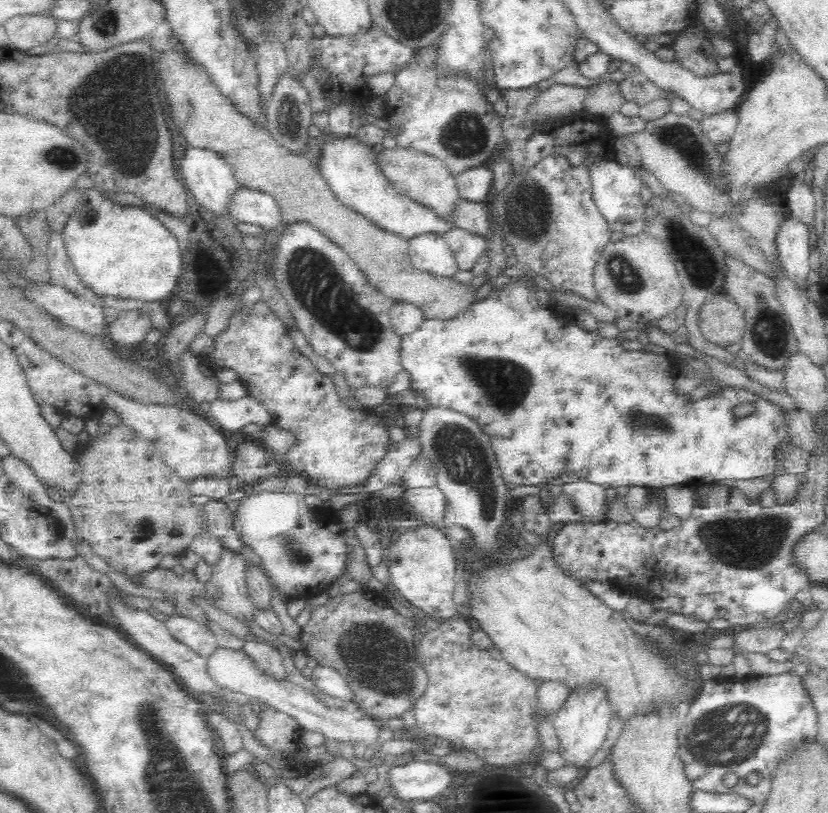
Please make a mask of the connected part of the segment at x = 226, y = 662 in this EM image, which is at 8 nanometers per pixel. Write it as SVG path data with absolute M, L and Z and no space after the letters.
M218 647L211 656L205 659L205 662L208 677L218 687L229 688L231 692L241 692L254 701L263 701L270 706L276 706L278 710L292 714L304 731L317 731L325 738L331 738L337 742L344 741L354 744L356 741L365 741L367 746L374 743L378 737L382 724L377 723L360 708L355 707L350 711L328 709L297 684L288 680L279 681L267 675L242 650L236 651L231 648Z

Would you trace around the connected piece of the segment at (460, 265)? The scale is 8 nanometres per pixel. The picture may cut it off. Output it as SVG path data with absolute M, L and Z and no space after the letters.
M456 226L442 238L454 256L458 271L471 271L476 260L485 256L488 249L489 237L474 234Z

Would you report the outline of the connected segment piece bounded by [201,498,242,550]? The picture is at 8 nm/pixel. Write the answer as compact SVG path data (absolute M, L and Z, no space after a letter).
M212 498L201 507L205 512L208 531L220 539L223 546L241 550L242 540L234 530L233 512L228 509L227 502L223 499Z

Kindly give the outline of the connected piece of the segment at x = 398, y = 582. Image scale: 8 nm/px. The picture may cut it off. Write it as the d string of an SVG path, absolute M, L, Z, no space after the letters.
M420 524L402 530L390 546L390 556L385 559L389 568L390 586L397 591L399 598L413 609L430 614L434 620L446 620L457 614L458 604L454 602L454 590L458 564L454 545L438 524Z

